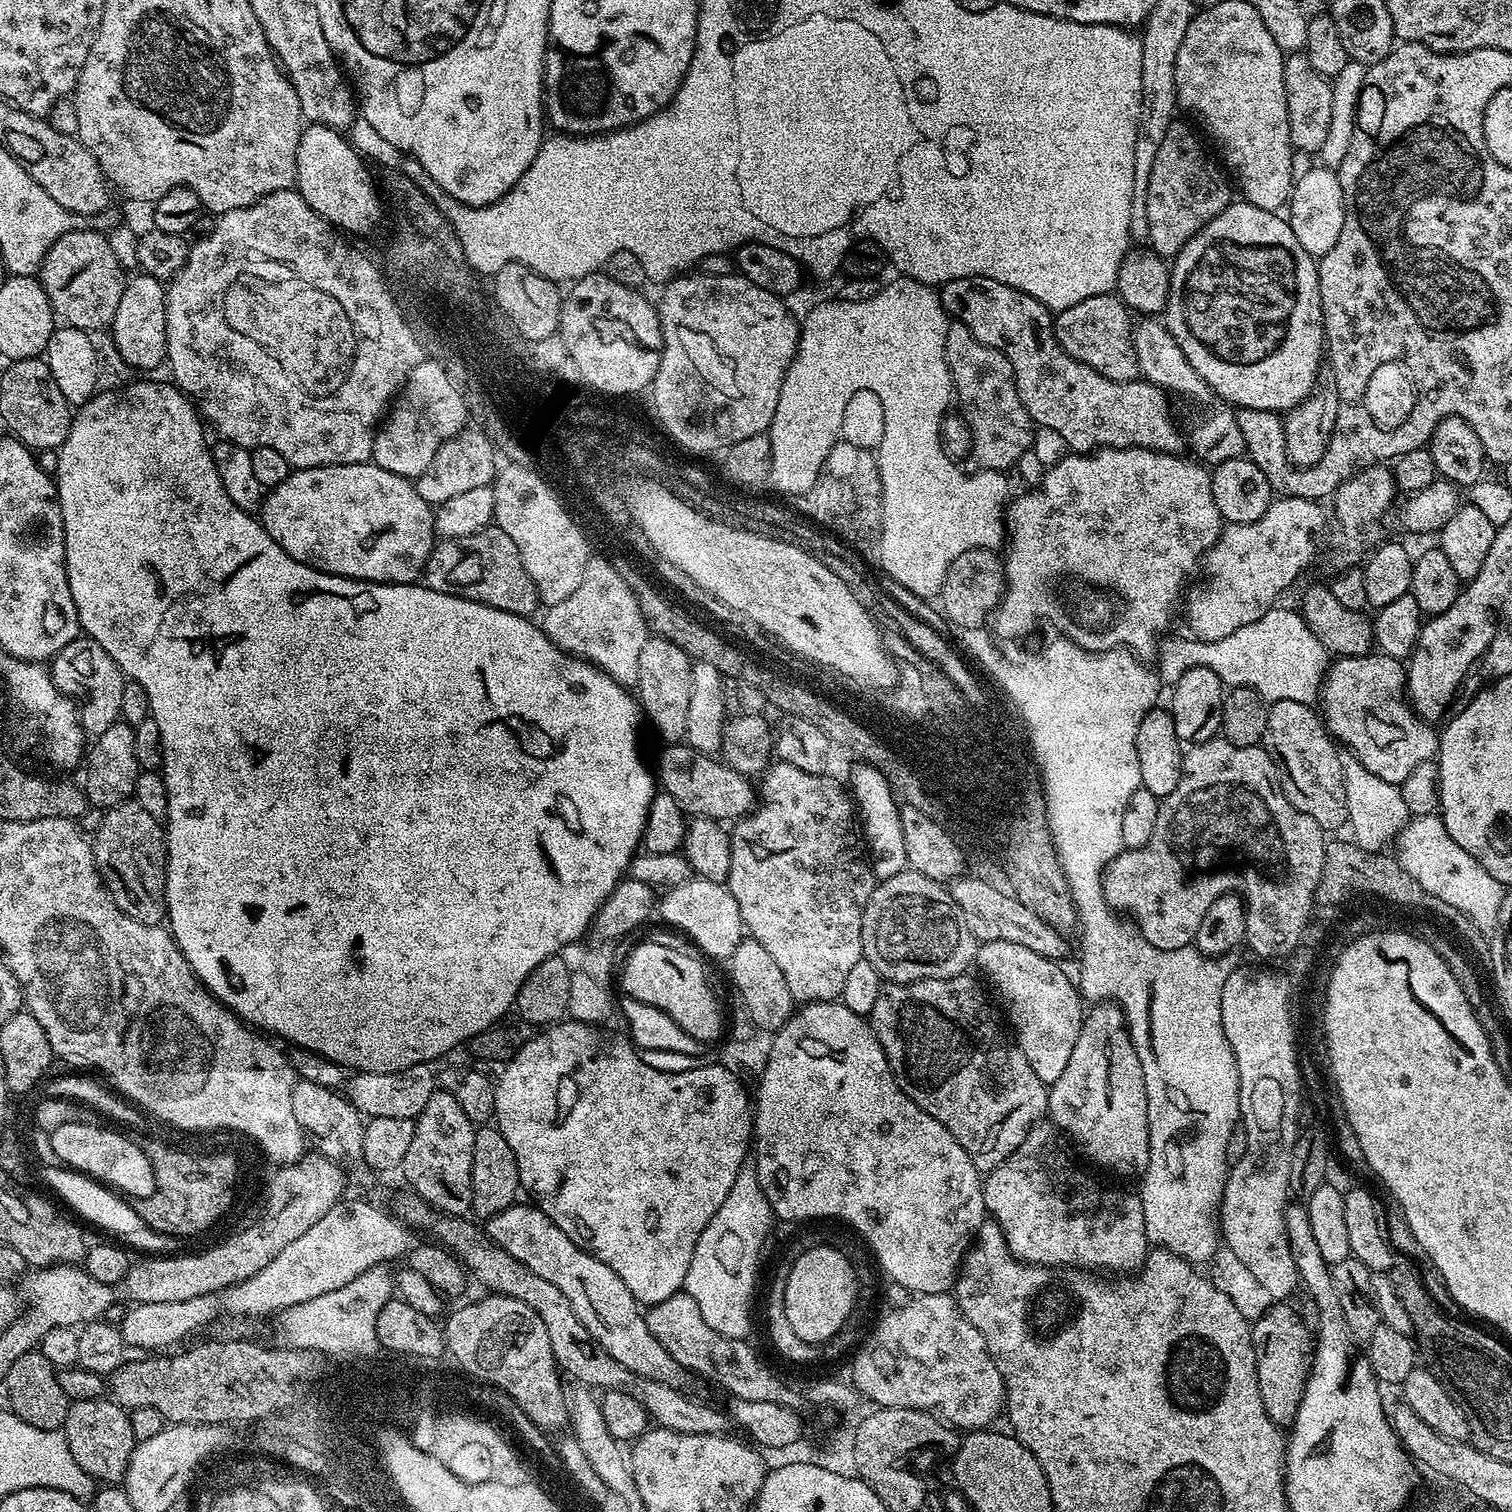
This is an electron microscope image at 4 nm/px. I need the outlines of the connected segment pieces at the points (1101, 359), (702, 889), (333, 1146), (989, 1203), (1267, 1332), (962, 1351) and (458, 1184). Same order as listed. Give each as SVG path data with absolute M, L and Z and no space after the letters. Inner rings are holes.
M1098 294L1078 302L1078 306L1055 313L1056 341L1066 354L1070 354L1070 358L1098 370L1098 374L1114 382L1134 380L1140 376L1140 367L1132 341L1134 320L1131 318L1130 309L1121 302L1119 296Z
M693 878L668 888L663 895L658 900L658 916L660 912L666 923L685 932L706 955L717 956L720 962L727 961L741 940L745 939L742 914L738 914L738 902L734 902L734 894L730 894L727 884Z
M297 1079L292 1091L294 1102L294 1118L298 1118L298 1126L309 1137L316 1139L319 1155L328 1156L331 1160L359 1161L364 1154L365 1117L352 1105L347 1095L337 1089L318 1086L318 1082Z
M1035 1124L1022 1146L983 1177L987 1215L1004 1231L1013 1256L1025 1264L1135 1273L1150 1251L1139 1195L1103 1184L1095 1171L1087 1172L1072 1157L1064 1143L1055 1124Z
M1276 1302L1268 1308L1256 1324L1251 1325L1252 1345L1256 1355L1258 1390L1266 1406L1266 1414L1278 1425L1291 1426L1296 1421L1302 1394L1312 1373L1314 1332L1304 1325L1304 1320L1291 1308L1291 1303Z
M916 1294L901 1308L885 1311L885 1316L876 1324L868 1341L855 1349L852 1360L850 1383L861 1397L873 1400L873 1405L882 1408L913 1408L931 1412L953 1429L984 1430L996 1415L1006 1408L1004 1379L982 1338L982 1334L962 1314L955 1295Z
M443 1090L430 1094L430 1102L422 1106L422 1114L415 1122L414 1138L402 1165L402 1173L412 1187L409 1189L437 1212L467 1217L472 1212L472 1167L477 1125L466 1118L454 1094Z

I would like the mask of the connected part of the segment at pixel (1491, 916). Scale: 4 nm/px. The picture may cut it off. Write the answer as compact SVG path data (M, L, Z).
M1413 816L1397 835L1394 841L1394 855L1400 864L1434 898L1442 898L1446 906L1454 906L1457 912L1466 914L1470 922L1479 932L1495 933L1498 926L1498 914L1502 910L1502 902L1506 891L1505 885L1486 874L1486 870L1454 838L1450 838L1450 830L1446 830L1443 816Z

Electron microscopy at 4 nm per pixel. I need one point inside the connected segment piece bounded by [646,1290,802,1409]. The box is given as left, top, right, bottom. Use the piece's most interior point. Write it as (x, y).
(731, 1363)

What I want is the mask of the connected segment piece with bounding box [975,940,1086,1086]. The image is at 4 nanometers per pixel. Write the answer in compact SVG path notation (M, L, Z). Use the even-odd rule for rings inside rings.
M985 940L976 949L975 963L984 971L983 979L996 987L1009 1012L1007 1023L1012 1023L1014 1039L1026 1054L1026 1062L1042 1082L1051 1086L1062 1078L1074 1042L1078 1042L1080 1027L1086 1015L1085 1005L1077 985L1063 972L1057 961L1036 954L1016 942Z

